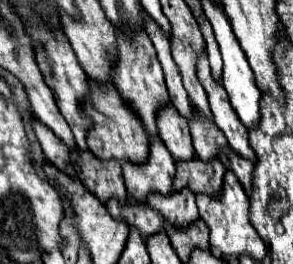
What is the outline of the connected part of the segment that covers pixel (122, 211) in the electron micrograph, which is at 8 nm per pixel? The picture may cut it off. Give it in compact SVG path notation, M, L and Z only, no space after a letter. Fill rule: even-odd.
M110 200L110 202L106 204L106 208L108 208L108 212L112 214L112 218L122 220L122 222L126 222L128 226L140 230L140 234L142 234L144 240L164 230L162 218L158 218L158 214L154 214L154 210L150 210L148 204L146 204L146 206L134 206L134 204L120 206L118 202Z

